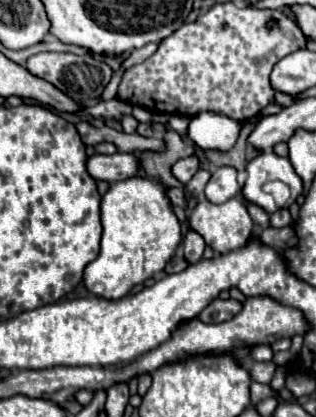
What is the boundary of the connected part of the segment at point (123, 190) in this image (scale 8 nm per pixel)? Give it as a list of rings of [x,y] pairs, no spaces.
[[[129,178],[111,184],[101,202],[103,240],[101,254],[85,268],[85,286],[89,292],[115,300],[125,296],[135,284],[143,284],[155,272],[163,270],[181,242],[181,226],[165,196],[159,180]]]

